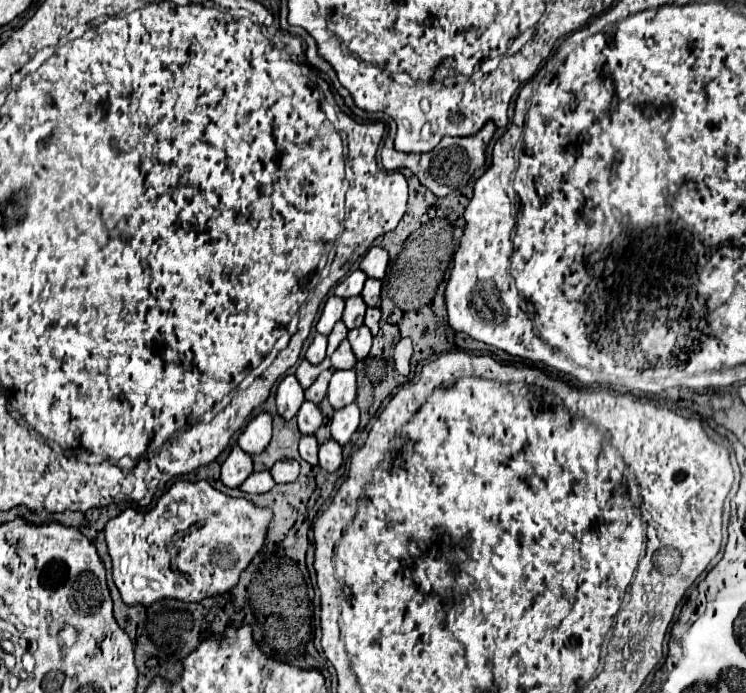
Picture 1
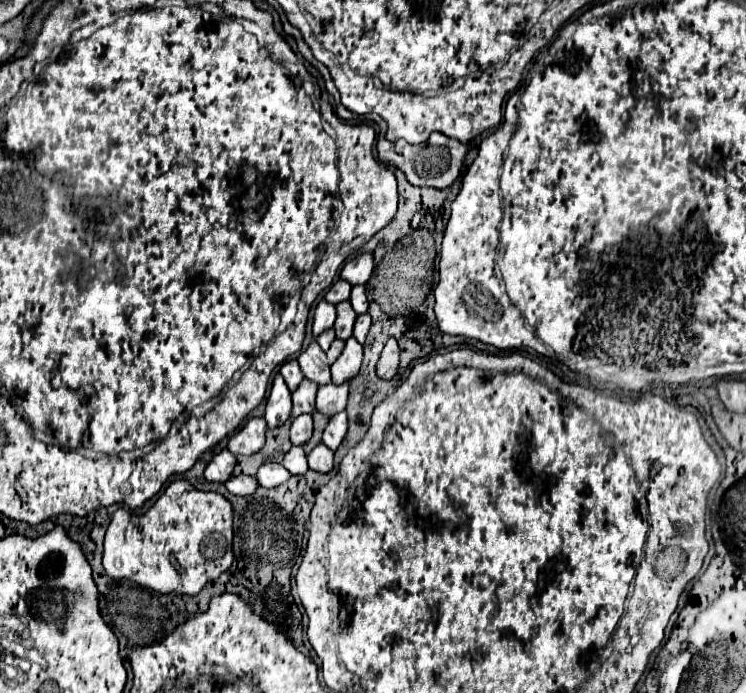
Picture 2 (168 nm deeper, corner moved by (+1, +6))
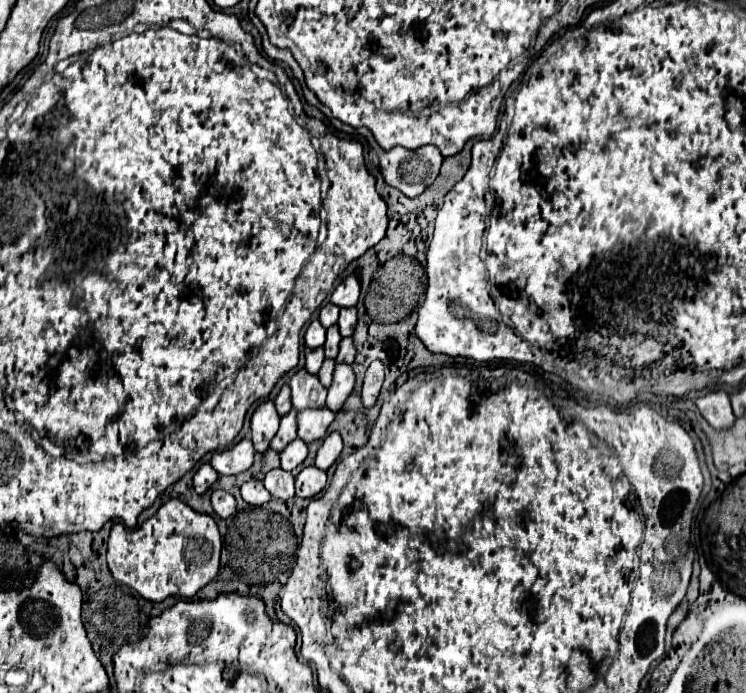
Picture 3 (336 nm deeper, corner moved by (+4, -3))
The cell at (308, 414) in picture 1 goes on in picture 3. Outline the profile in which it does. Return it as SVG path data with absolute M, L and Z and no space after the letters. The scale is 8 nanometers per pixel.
M295 438L281 452L281 468L283 470L295 470L299 464L303 464L305 458L307 458L307 444L301 442L301 438Z

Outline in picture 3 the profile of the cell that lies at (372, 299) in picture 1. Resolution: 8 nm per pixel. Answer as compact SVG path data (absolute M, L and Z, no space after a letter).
M351 306L351 308L341 310L337 324L339 324L341 336L351 336L355 332L355 326L357 326L357 308Z

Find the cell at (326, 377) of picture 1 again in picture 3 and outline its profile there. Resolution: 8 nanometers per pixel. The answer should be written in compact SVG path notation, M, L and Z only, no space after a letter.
M293 408L289 414L285 414L283 418L281 418L281 426L279 426L279 432L275 434L275 438L271 440L271 448L273 450L277 450L277 452L281 452L291 440L295 440L297 438L297 410Z

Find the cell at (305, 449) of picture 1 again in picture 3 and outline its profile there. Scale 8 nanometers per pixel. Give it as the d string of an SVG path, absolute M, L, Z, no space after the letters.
M281 468L271 470L263 478L263 484L271 492L273 498L287 500L287 498L295 496L295 476L289 470L281 470Z

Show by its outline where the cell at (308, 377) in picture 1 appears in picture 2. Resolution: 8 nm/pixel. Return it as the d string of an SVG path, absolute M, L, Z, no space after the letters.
M296 361L284 363L282 369L280 369L280 375L284 377L284 381L286 381L286 385L288 385L290 391L296 391L296 387L298 387L298 385L302 383L302 379L304 379L304 375L300 373L300 367L296 365Z

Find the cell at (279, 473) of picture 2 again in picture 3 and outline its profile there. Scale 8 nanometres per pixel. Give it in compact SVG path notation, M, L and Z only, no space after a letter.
M249 480L241 486L241 496L245 502L253 504L253 506L261 506L265 502L269 502L269 492L265 490L265 486L261 486L261 480Z

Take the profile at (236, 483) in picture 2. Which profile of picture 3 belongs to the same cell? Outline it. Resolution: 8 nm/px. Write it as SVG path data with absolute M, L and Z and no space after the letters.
M213 490L213 494L211 494L211 504L213 504L213 510L215 510L221 518L231 516L231 514L235 512L235 508L237 508L237 502L235 502L233 494L227 492L227 490Z

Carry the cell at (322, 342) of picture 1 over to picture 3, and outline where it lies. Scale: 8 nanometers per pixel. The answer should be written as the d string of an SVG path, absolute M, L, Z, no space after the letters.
M299 368L289 384L291 384L293 408L305 410L325 406L327 388L321 386L321 382L317 382L317 374L309 374L305 368Z

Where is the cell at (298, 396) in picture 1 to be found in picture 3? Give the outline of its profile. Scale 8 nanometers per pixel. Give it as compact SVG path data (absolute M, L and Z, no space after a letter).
M273 400L261 402L251 418L251 440L257 452L265 452L269 448L269 442L277 434L277 428L279 428L279 414Z

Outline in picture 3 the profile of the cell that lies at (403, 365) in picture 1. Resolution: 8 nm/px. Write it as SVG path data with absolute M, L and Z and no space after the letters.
M381 360L371 362L365 374L365 382L363 382L363 406L365 408L371 408L377 402L383 380L385 380L385 364Z

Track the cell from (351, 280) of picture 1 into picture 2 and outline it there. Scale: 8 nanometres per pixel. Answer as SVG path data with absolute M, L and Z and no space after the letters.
M338 279L338 281L330 287L330 291L326 293L324 299L326 299L328 303L332 303L332 305L338 305L338 303L342 303L342 301L346 301L346 299L350 297L350 289L352 289L352 287L350 287L346 281L340 281L340 279Z

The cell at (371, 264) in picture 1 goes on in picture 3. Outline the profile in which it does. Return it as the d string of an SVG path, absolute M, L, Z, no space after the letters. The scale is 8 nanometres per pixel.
M349 274L341 280L341 284L335 288L335 292L331 294L331 302L345 308L345 306L355 306L357 300L359 300L359 290L361 290L361 284L359 284L359 278L357 274Z

